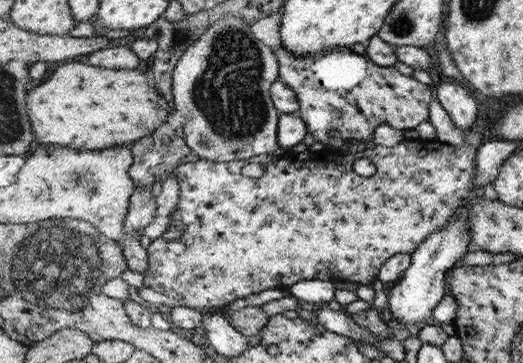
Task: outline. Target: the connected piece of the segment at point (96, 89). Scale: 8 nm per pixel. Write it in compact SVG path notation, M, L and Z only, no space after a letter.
M71 61L57 68L47 84L31 90L28 107L37 143L71 146L79 150L105 150L151 136L153 130L167 118L167 112L161 108L159 100L161 96L149 84L145 72L95 68L80 61Z

